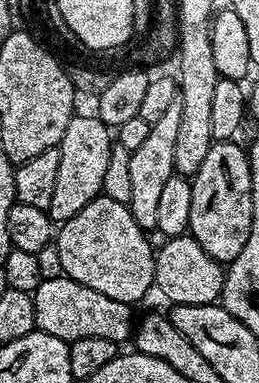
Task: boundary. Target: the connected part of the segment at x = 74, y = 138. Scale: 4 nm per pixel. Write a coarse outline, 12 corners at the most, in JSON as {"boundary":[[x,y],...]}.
{"boundary":[[91,113],[66,124],[47,210],[54,224],[101,197],[114,134]]}

